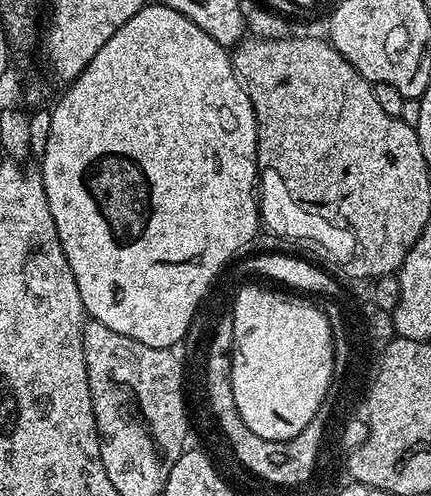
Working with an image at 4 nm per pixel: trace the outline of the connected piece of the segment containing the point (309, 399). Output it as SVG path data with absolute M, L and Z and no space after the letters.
M243 287L233 295L233 302L233 401L237 401L237 409L245 420L245 425L249 425L249 429L253 429L257 437L265 437L269 441L285 441L297 437L297 433L301 433L301 429L305 429L305 425L313 421L313 417L326 397L331 379L335 376L337 339L335 335L327 339L327 326L332 320L328 316L323 316L311 303L298 303L295 299L286 299L285 296L278 295L275 291L266 291L263 287Z

